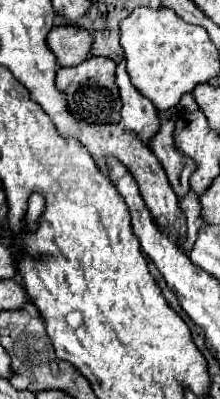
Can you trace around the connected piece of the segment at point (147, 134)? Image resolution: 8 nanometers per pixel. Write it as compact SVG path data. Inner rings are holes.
M126 59L118 63L116 83L120 87L122 99L122 125L130 131L136 131L138 137L148 145L160 127L158 111L150 103L150 99L146 99L136 87L132 87L126 71Z

